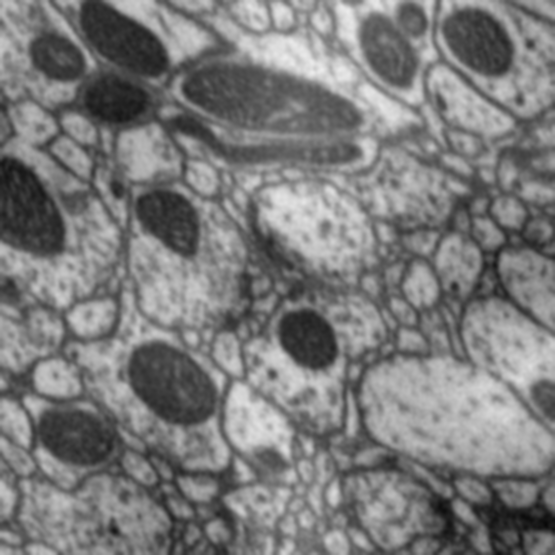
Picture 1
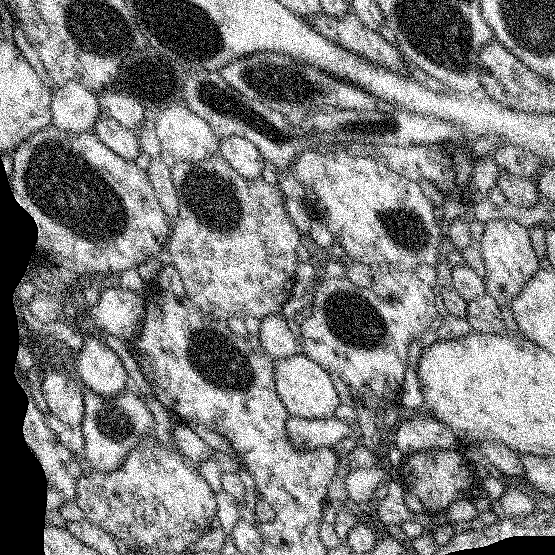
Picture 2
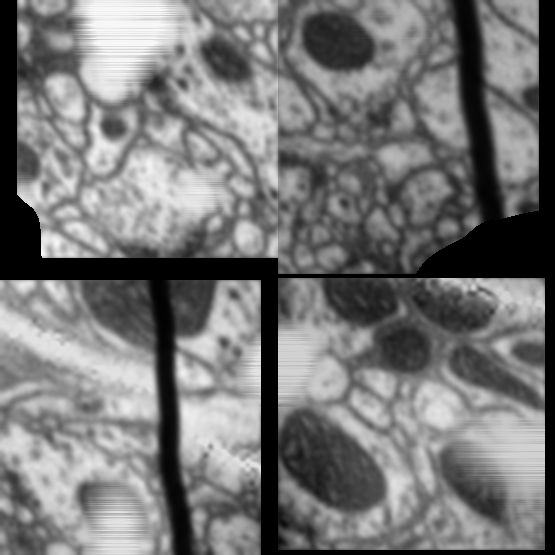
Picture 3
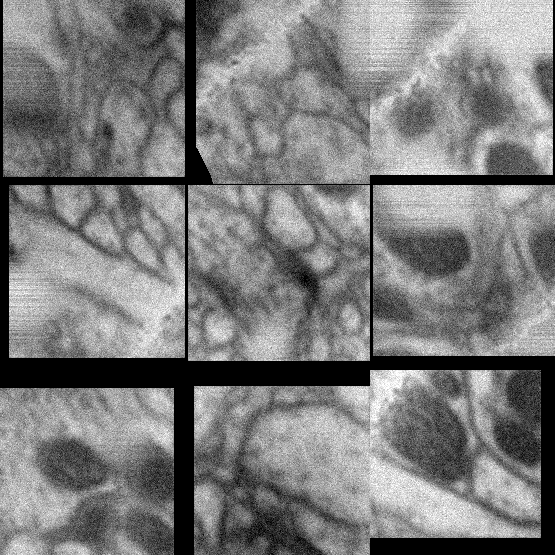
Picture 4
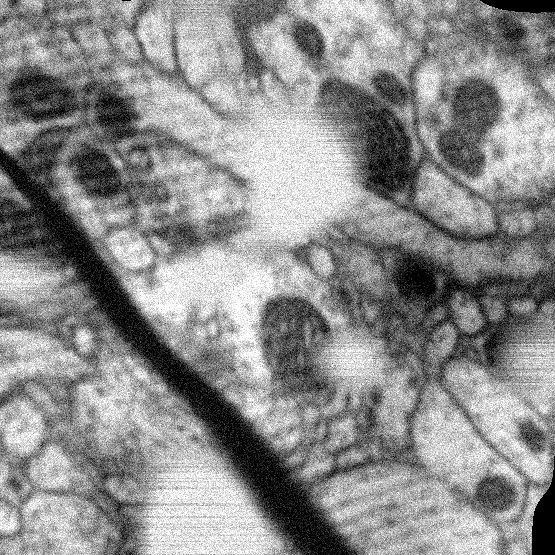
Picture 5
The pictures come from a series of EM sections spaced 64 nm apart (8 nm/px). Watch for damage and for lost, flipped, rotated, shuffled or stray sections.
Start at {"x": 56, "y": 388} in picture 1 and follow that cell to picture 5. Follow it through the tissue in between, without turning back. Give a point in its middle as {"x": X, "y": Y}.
{"x": 23, "y": 429}

